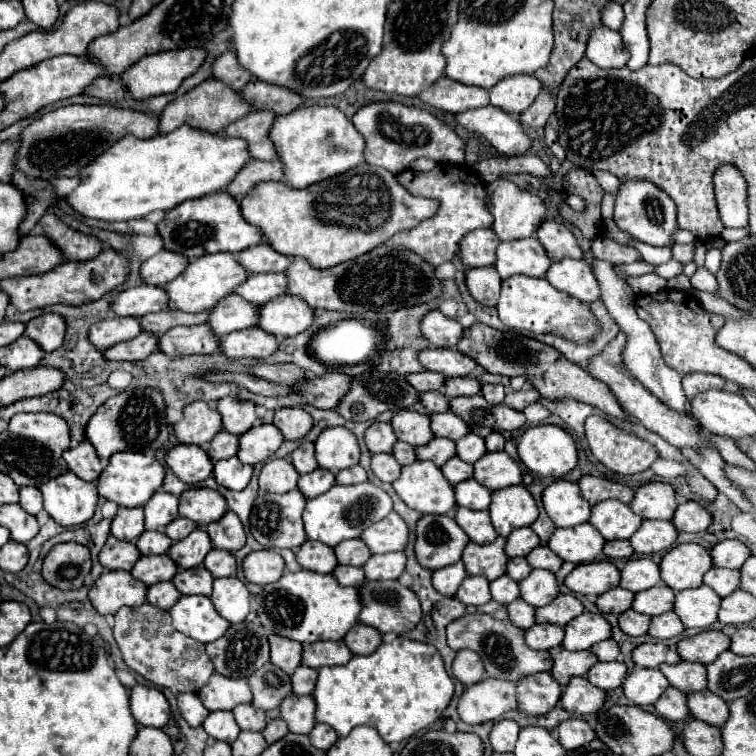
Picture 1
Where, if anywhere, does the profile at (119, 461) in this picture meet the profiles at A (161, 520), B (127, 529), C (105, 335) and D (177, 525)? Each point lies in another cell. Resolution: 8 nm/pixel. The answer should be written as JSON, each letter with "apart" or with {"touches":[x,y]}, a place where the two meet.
{"A":{"touches":[150,497]},"B":{"touches":[130,507]},"C":"apart","D":"apart"}

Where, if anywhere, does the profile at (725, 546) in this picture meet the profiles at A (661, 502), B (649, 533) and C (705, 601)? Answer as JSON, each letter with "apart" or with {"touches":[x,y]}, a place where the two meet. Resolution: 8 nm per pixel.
{"A":"apart","B":"apart","C":"apart"}

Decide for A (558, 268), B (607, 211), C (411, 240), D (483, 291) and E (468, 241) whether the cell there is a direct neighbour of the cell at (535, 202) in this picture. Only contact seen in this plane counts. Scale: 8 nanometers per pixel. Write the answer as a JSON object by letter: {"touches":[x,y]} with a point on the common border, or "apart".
{"A":"apart","B":"apart","C":{"touches":[487,205]},"D":"apart","E":{"touches":[495,233]}}

